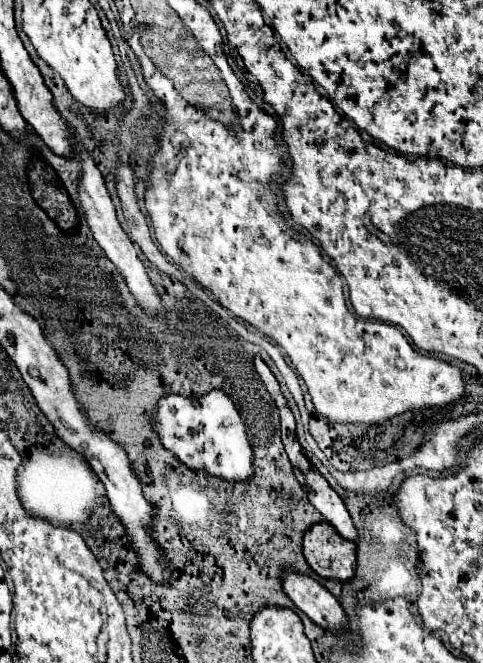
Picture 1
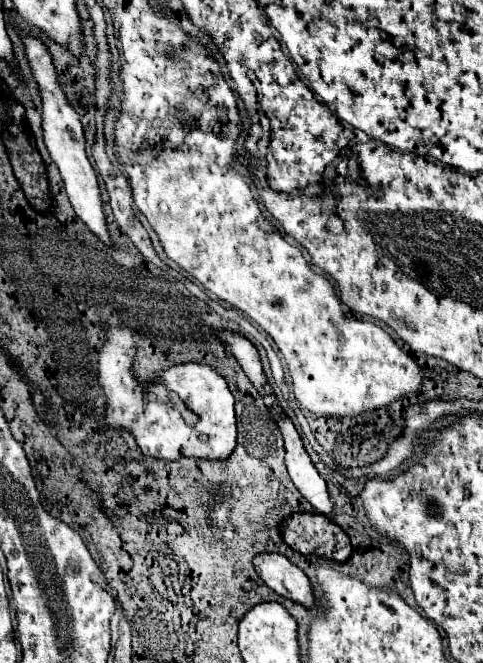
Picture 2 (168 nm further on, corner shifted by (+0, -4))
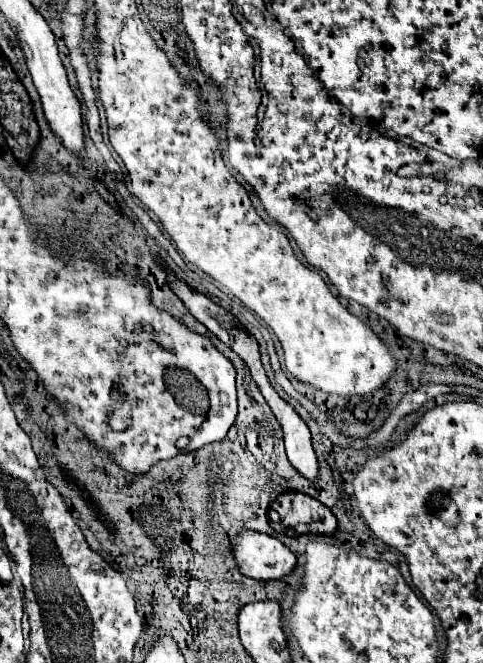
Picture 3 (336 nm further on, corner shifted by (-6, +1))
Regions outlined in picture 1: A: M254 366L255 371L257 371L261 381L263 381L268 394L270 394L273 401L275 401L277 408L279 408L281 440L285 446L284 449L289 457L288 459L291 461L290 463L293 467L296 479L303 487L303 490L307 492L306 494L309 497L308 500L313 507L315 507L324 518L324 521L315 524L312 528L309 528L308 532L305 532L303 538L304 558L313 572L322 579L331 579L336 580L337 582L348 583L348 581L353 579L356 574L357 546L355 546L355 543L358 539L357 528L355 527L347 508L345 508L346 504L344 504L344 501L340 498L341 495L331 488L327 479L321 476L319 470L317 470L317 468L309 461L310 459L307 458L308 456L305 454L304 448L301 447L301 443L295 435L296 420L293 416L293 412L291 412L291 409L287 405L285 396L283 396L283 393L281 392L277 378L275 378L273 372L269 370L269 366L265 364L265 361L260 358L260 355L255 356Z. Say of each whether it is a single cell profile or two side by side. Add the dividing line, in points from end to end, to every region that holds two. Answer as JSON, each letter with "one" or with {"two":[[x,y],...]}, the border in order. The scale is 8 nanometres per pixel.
{"A":{"two":[[324,521],[341,536],[354,543]]}}

